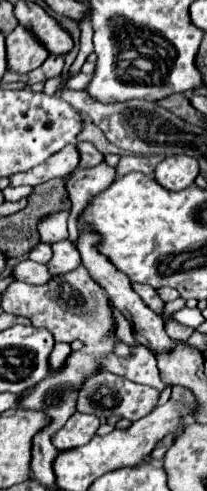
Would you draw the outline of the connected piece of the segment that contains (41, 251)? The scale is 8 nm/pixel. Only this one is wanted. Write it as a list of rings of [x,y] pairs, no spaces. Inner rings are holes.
[[[38,244],[36,248],[32,248],[32,252],[30,252],[30,260],[34,260],[34,262],[42,262],[42,264],[48,264],[50,262],[50,258],[52,258],[52,246],[50,244]]]

